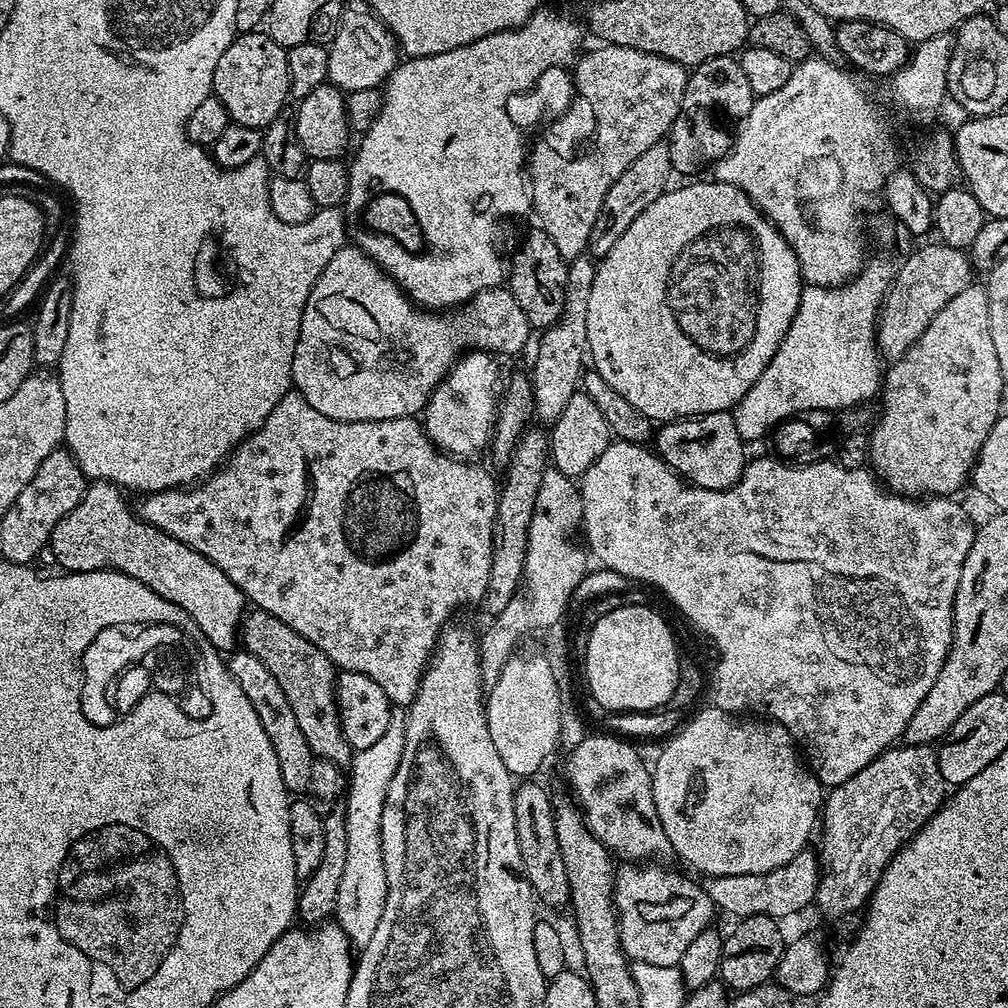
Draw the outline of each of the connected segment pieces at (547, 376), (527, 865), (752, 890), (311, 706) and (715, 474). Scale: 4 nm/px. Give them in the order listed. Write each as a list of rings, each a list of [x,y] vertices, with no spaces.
[[[585,254],[571,260],[568,266],[568,281],[566,282],[566,290],[564,291],[564,309],[562,314],[549,328],[543,329],[539,333],[540,345],[536,348],[536,361],[532,364],[532,372],[530,371],[530,379],[532,381],[532,406],[534,409],[535,419],[548,420],[547,422],[555,422],[558,414],[562,414],[562,409],[566,407],[566,402],[570,402],[570,398],[582,384],[582,367],[580,363],[585,363],[586,353],[588,351],[588,335],[586,334],[586,310],[588,309],[588,299],[590,298],[590,290],[594,286],[594,278],[598,264],[591,255]]]
[[[520,782],[515,785],[514,830],[518,830],[518,850],[522,854],[524,874],[533,893],[552,904],[567,905],[570,900],[566,866],[562,862],[562,850],[558,850],[558,834],[554,831],[553,799],[540,784]]]
[[[811,850],[799,852],[781,868],[764,874],[738,874],[737,876],[713,876],[707,881],[706,891],[713,905],[723,913],[737,918],[766,914],[777,918],[792,916],[815,901],[816,891],[822,882],[822,864],[816,861]]]
[[[259,610],[253,613],[246,620],[247,627],[248,624],[252,627],[251,651],[264,663],[266,670],[278,678],[278,686],[282,686],[282,694],[286,694],[286,702],[290,702],[298,730],[302,730],[302,738],[306,738],[306,746],[310,746],[313,757],[334,766],[351,765],[354,749],[342,730],[340,703],[336,701],[336,665],[314,646],[314,642],[302,638],[298,630],[290,630],[286,622]]]
[[[731,411],[661,423],[654,436],[654,446],[660,459],[689,485],[722,490],[734,487],[744,477],[746,441],[738,434]]]

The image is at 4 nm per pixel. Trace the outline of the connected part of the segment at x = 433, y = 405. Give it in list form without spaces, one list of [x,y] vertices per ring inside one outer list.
[[[475,351],[473,356],[460,370],[454,370],[436,387],[428,407],[422,413],[422,423],[432,443],[445,453],[456,458],[472,458],[479,448],[489,447],[492,430],[496,426],[496,410],[498,407],[498,389],[502,384],[500,372],[492,365],[493,357],[489,353]]]

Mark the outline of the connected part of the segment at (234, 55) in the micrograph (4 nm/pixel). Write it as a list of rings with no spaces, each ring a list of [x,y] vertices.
[[[264,30],[237,35],[226,54],[218,58],[212,91],[222,106],[226,106],[231,123],[261,130],[267,128],[276,116],[285,111],[284,103],[290,100],[288,49],[274,42],[274,38]]]

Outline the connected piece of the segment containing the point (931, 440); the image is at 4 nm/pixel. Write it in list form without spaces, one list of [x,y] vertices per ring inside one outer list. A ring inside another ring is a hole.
[[[973,286],[962,290],[962,294],[958,294],[958,298],[950,298],[950,302],[946,302],[946,306],[942,306],[942,310],[938,310],[938,314],[934,314],[930,326],[926,326],[926,330],[922,330],[919,338],[889,364],[892,365],[889,368],[887,365],[886,371],[883,373],[882,391],[878,396],[878,400],[881,400],[880,417],[877,418],[876,425],[873,426],[872,432],[870,431],[868,436],[867,463],[870,465],[871,471],[882,481],[883,487],[895,492],[898,496],[909,498],[951,497],[956,494],[952,492],[958,491],[963,484],[969,483],[972,470],[976,467],[976,459],[980,457],[980,451],[986,438],[1002,415],[1000,403],[1004,400],[1006,378],[1002,374],[1002,366],[998,366],[998,350],[994,350],[994,334],[990,328],[990,298],[987,287]]]

